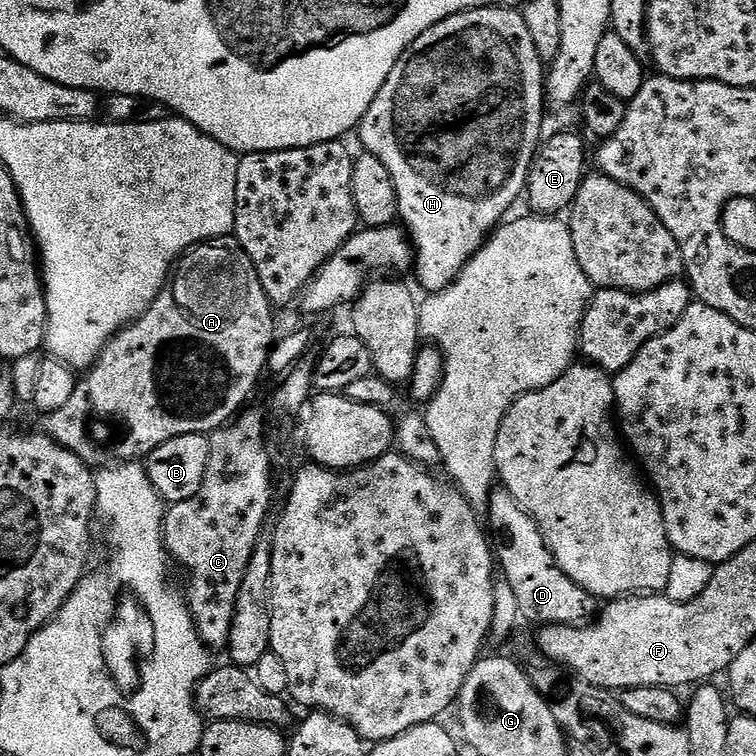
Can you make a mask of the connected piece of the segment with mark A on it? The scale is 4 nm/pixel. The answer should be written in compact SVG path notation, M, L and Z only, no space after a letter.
M235 235L222 236L219 240L215 242L205 242L203 244L197 244L195 248L189 248L187 252L181 255L180 259L176 261L174 265L174 275L170 280L170 290L165 290L161 292L160 297L152 303L150 314L145 315L143 318L138 320L133 320L131 324L126 328L120 329L115 336L109 340L108 345L106 345L102 351L100 351L100 356L96 360L96 363L92 365L91 368L87 369L83 373L82 378L77 379L76 389L74 390L74 395L70 397L70 402L66 402L66 406L62 406L62 410L57 412L49 412L43 417L44 425L42 425L43 431L52 440L57 440L64 448L69 448L72 453L74 453L78 458L82 458L82 462L89 466L104 466L109 463L108 452L113 457L111 458L116 462L140 462L143 461L151 452L158 450L158 446L162 446L162 442L170 442L170 438L182 438L186 434L211 434L218 428L225 427L245 407L244 403L248 400L248 395L251 394L252 390L256 386L256 382L259 380L260 375L265 375L268 366L268 349L272 347L274 343L274 335L272 336L272 331L275 330L276 324L272 321L272 312L274 312L274 306L266 298L266 290L262 290L262 282L258 282L258 274L254 270L254 264L250 262L250 258L246 254L246 250L242 250L242 246L237 242Z

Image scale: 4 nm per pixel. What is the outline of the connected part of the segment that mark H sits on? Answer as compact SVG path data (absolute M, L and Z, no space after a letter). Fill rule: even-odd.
M472 8L468 12L459 12L426 30L409 48L398 58L394 70L390 70L390 78L378 90L370 110L360 120L358 133L363 151L382 158L382 166L390 170L390 178L394 178L394 190L398 198L398 216L410 237L414 249L414 273L416 280L425 289L425 293L440 292L450 286L458 278L458 274L468 265L470 258L479 248L484 247L484 241L496 231L498 225L509 215L512 203L525 195L528 187L528 171L536 150L542 143L540 131L546 111L546 97L544 94L544 81L546 79L546 64L540 59L538 50L534 50L534 41L530 39L530 30L526 30L523 11L516 8ZM435 252L452 252L452 269L443 276L440 268L432 264L428 268L428 259Z

